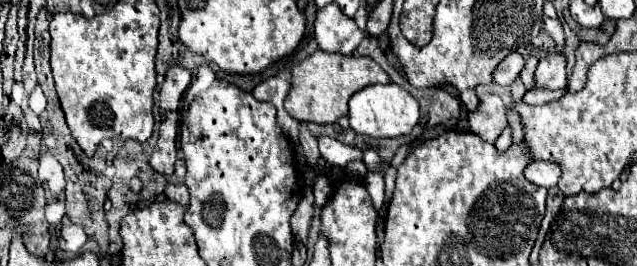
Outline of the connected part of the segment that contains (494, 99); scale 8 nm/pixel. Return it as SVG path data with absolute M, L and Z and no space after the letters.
M481 95L477 109L469 111L467 121L475 135L483 137L483 141L493 143L499 137L499 133L507 127L505 105L497 95Z

